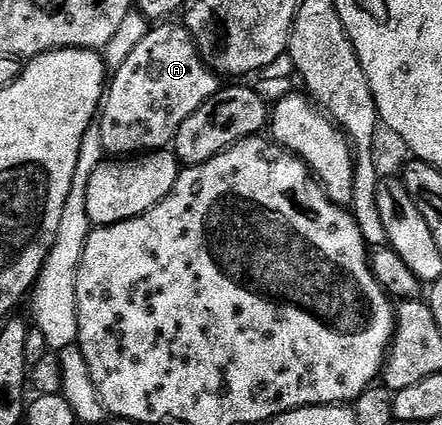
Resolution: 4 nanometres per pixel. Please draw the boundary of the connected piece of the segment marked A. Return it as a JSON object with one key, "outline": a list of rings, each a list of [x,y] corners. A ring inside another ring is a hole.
{"outline":[[[164,21],[144,35],[132,47],[132,52],[125,57],[111,76],[106,87],[104,102],[98,112],[98,131],[100,143],[112,157],[135,157],[149,151],[163,151],[173,146],[178,129],[198,105],[210,101],[214,93],[222,86],[221,76],[204,63],[200,50],[187,27],[176,21]]]}

